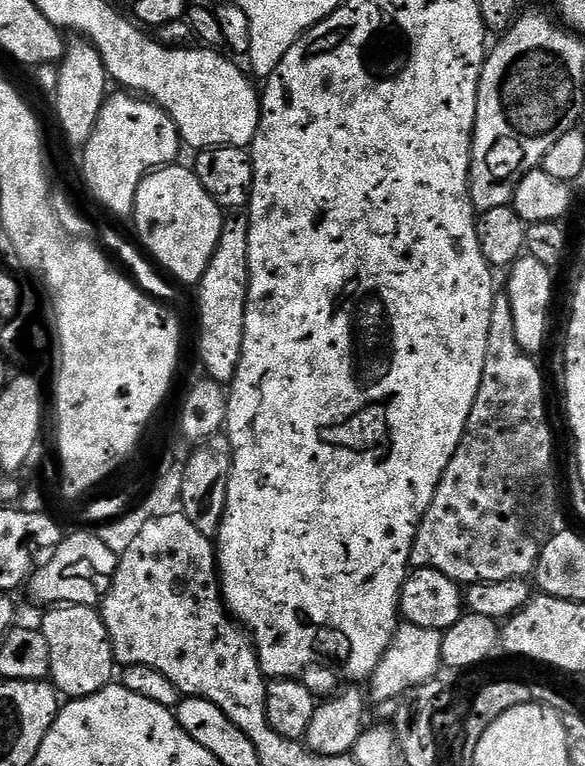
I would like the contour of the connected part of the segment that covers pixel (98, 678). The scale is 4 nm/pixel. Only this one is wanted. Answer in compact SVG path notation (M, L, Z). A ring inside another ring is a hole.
M62 604L47 609L44 621L38 624L50 646L50 683L61 697L81 700L113 683L117 671L110 634L95 607L86 604Z

